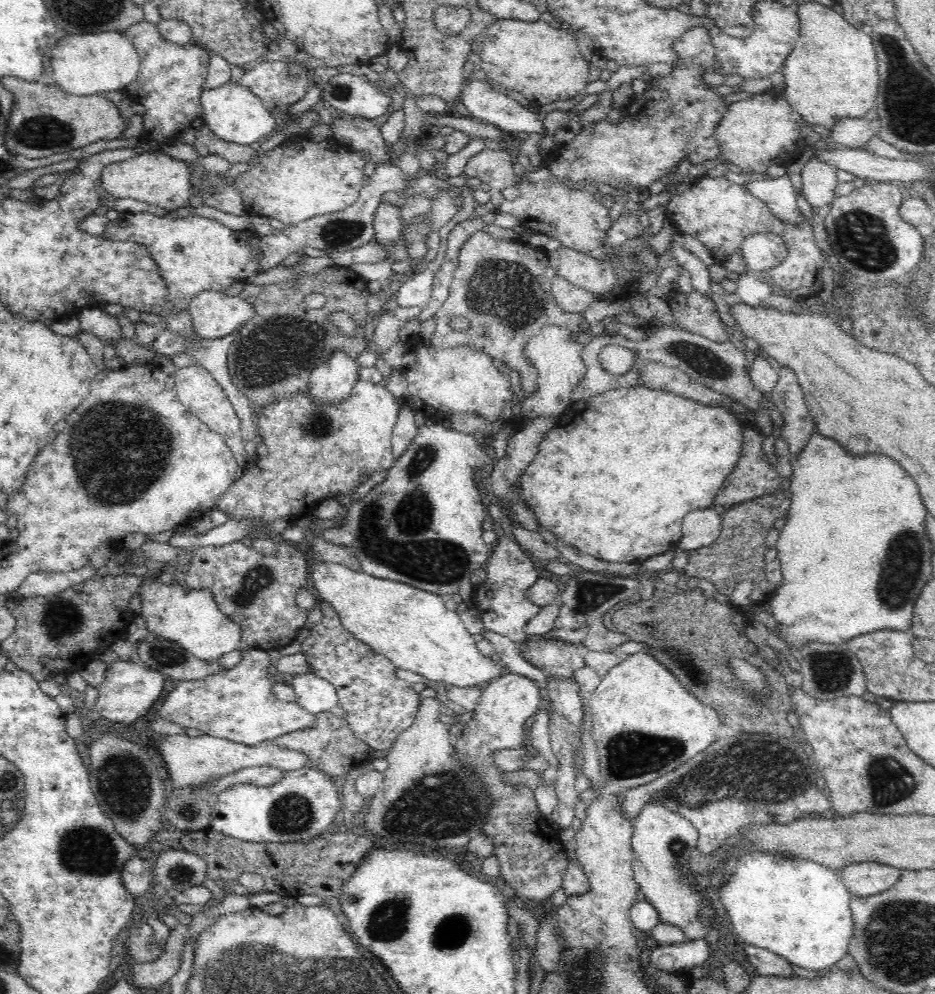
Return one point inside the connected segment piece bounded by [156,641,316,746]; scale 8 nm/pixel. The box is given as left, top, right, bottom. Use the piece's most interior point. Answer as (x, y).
(238, 704)

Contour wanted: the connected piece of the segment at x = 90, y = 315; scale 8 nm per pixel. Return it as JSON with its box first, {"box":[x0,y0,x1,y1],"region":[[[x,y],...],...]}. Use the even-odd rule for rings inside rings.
{"box":[76,306,123,345],"region":[[[92,306],[82,307],[76,313],[82,329],[104,340],[107,345],[111,345],[111,342],[123,336],[121,326],[116,316],[113,315],[104,311],[101,307]]]}

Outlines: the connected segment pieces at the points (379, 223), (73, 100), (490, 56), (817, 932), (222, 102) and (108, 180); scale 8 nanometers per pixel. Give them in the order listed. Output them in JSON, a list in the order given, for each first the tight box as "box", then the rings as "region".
[{"box":[374,201,402,249],"region":[[[381,201],[377,206],[374,218],[374,239],[386,249],[401,234],[402,218],[400,206],[397,207],[396,205],[386,203],[386,201]]]},{"box":[2,76,126,159],"region":[[[2,76],[2,86],[14,94],[14,108],[5,132],[5,145],[12,155],[31,159],[88,146],[97,140],[114,140],[126,128],[118,108],[105,94],[78,96],[64,92],[57,85],[44,86],[41,80],[18,80]]]},{"box":[471,19,588,106],"region":[[[496,19],[472,40],[471,50],[479,54],[481,61],[478,66],[488,77],[508,89],[521,92],[538,106],[574,98],[587,85],[588,62],[580,53],[574,39],[574,30],[560,23],[548,24],[540,19],[532,22],[520,19]]]},{"box":[720,853,854,970],"region":[[[744,853],[736,862],[731,877],[720,889],[720,902],[728,911],[731,929],[745,943],[768,949],[810,970],[828,970],[849,952],[854,936],[854,923],[850,908],[852,894],[841,880],[841,870],[830,870],[813,862],[775,856],[774,853]]]},{"box":[200,82,278,145],"region":[[[229,82],[210,90],[202,91],[200,102],[204,116],[205,127],[208,127],[218,138],[226,142],[250,145],[264,141],[278,130],[272,112],[249,88]]]},{"box":[98,150,196,210],"region":[[[160,150],[143,152],[141,155],[136,155],[125,161],[101,166],[98,183],[115,198],[134,198],[134,200],[147,202],[152,206],[176,210],[190,204],[196,190],[195,186],[190,183],[190,167],[190,163],[176,160]]]}]

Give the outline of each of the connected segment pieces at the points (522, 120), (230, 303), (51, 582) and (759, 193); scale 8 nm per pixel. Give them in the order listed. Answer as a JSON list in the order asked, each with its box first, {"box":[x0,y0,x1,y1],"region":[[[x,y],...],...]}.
[{"box":[460,75,546,134],"region":[[[472,75],[463,82],[460,101],[471,112],[471,118],[495,125],[502,131],[546,134],[544,122],[539,120],[538,113],[531,112],[528,107]]]},{"box":[188,291,255,339],"region":[[[202,291],[188,306],[195,335],[200,339],[220,339],[238,331],[255,316],[254,305],[240,295]]]},{"box":[10,562,96,599],"region":[[[90,562],[78,570],[70,572],[32,572],[26,580],[22,582],[20,588],[11,593],[10,599],[32,598],[59,594],[64,590],[89,580],[94,576],[96,570],[92,568]]]},{"box":[745,173,802,224],"region":[[[787,173],[774,179],[749,182],[745,188],[756,198],[765,202],[780,220],[788,224],[800,224],[802,213],[796,201],[796,190]]]}]

